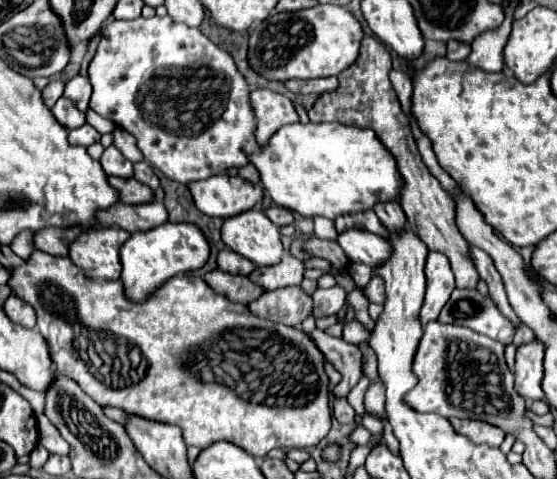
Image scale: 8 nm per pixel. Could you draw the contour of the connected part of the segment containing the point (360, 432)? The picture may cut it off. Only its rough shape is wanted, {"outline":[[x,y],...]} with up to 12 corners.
{"outline":[[357,425],[350,435],[356,445],[371,441],[371,433],[362,425]]}

